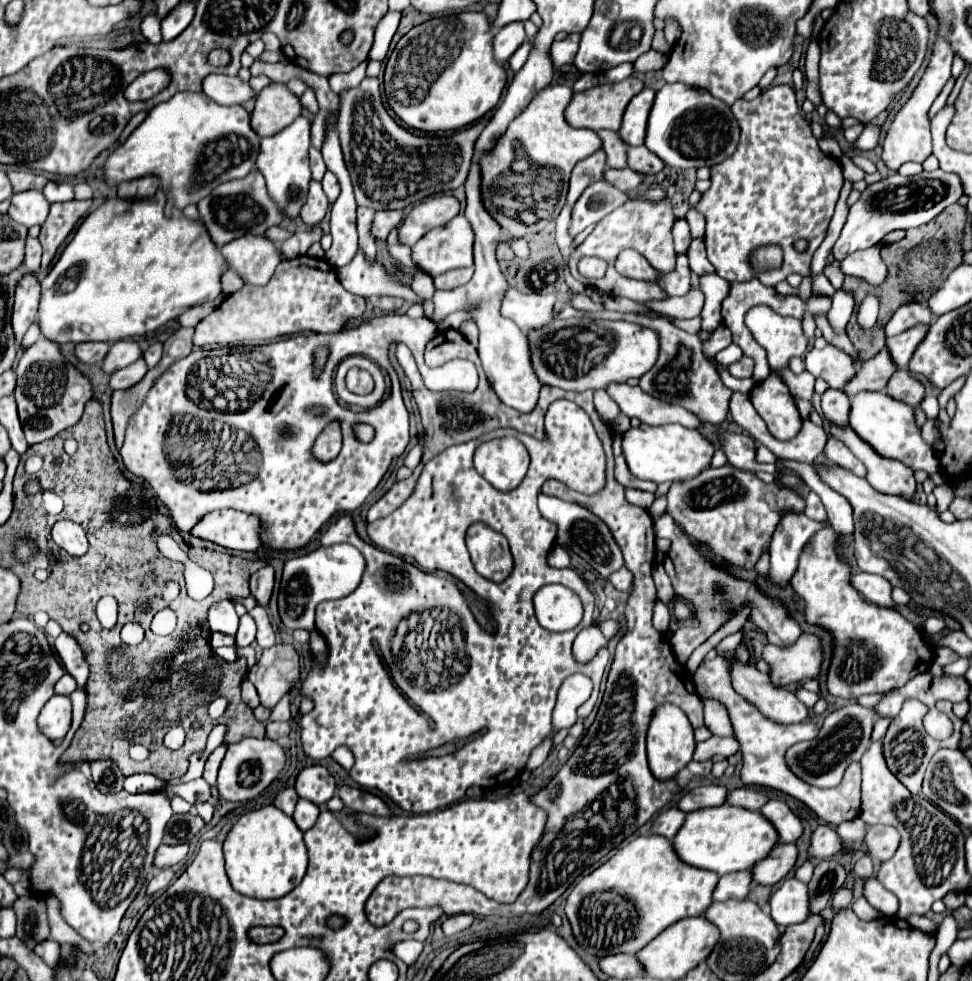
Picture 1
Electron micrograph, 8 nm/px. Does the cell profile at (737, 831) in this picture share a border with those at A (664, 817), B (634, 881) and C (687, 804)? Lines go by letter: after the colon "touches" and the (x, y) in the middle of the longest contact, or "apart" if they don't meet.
A: touches (679, 828)
B: touches (691, 864)
C: touches (705, 808)

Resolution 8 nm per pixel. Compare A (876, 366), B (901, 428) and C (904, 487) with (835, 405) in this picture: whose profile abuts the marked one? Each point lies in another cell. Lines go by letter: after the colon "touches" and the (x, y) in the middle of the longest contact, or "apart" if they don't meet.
A: touches (845, 393)
B: touches (849, 412)
C: touches (838, 425)

